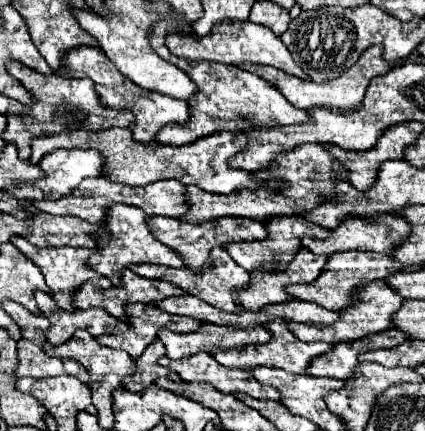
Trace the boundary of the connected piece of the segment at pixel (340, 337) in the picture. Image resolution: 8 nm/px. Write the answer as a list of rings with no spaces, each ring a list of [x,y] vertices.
[[[368,282],[368,284],[362,284],[362,290],[358,296],[360,296],[358,302],[350,306],[348,310],[342,310],[340,318],[330,326],[306,326],[306,324],[290,322],[290,320],[288,320],[288,326],[304,342],[330,342],[330,344],[356,342],[370,334],[378,334],[378,332],[394,328],[394,314],[400,310],[404,302],[404,298],[396,294],[396,290],[392,290],[386,282]]]

